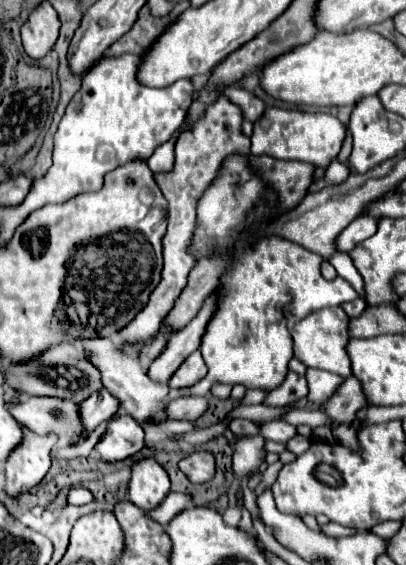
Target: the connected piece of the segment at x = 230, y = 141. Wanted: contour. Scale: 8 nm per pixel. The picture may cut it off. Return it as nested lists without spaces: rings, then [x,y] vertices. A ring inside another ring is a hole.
[[[220,98],[218,104],[210,106],[206,110],[206,114],[194,124],[194,128],[190,128],[188,132],[184,132],[178,142],[176,142],[176,160],[174,160],[174,168],[170,172],[156,172],[156,184],[160,186],[164,198],[168,200],[168,232],[162,240],[164,246],[164,270],[162,270],[162,280],[156,286],[156,290],[150,296],[150,302],[146,304],[146,308],[120,332],[122,342],[126,346],[136,346],[138,342],[148,340],[148,336],[152,336],[152,332],[156,332],[156,328],[160,328],[162,318],[170,312],[174,300],[180,296],[188,272],[194,266],[192,256],[188,256],[186,248],[192,240],[194,234],[194,222],[196,222],[196,200],[200,198],[200,192],[204,192],[204,188],[214,180],[222,160],[232,154],[232,152],[242,152],[242,154],[250,154],[250,138],[246,138],[242,134],[242,114],[240,108],[234,106],[228,98]]]

